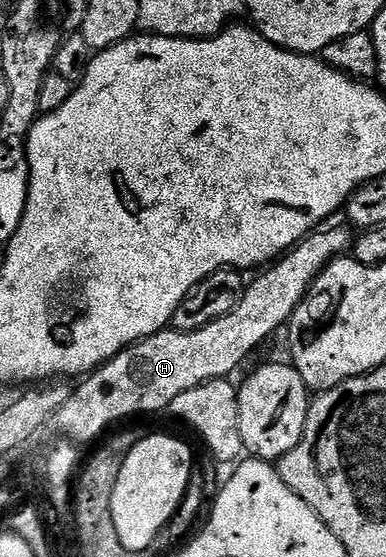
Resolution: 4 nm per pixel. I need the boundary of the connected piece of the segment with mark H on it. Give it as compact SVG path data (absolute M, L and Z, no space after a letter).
M346 225L343 226L335 226L332 230L327 230L328 228L319 228L314 232L307 235L303 241L297 243L295 246L292 246L290 250L286 251L272 265L270 268L264 269L262 271L263 274L260 278L255 278L246 283L245 289L243 291L243 298L239 302L239 306L237 308L233 308L233 312L229 312L225 316L221 316L217 320L213 320L213 324L205 324L205 328L201 328L200 330L194 330L193 332L180 332L179 330L172 330L170 328L166 330L162 330L161 332L157 332L153 336L149 336L148 338L142 338L140 342L134 342L129 348L125 348L118 354L117 357L111 358L108 362L103 363L102 366L99 367L98 370L86 375L82 379L83 382L80 386L76 385L74 389L71 391L71 395L69 396L69 400L65 400L65 404L61 404L61 408L55 414L53 419L53 426L56 426L57 429L63 433L62 437L64 439L70 440L76 444L84 444L83 442L91 442L95 437L98 436L99 433L102 432L106 426L111 426L114 422L119 422L122 418L127 418L130 414L155 414L158 410L166 411L173 400L177 400L177 396L181 396L181 392L189 392L189 388L197 388L201 384L205 384L206 382L211 382L214 378L225 378L230 379L232 377L231 373L234 372L235 369L238 368L239 365L242 364L243 361L246 360L247 357L250 356L251 353L254 352L255 349L258 348L259 345L262 344L266 338L271 338L275 333L282 331L284 327L290 323L291 317L293 316L293 312L298 306L301 304L301 300L307 295L307 289L310 288L311 285L315 282L315 277L319 275L330 262L334 262L336 258L346 255L348 251L352 249L353 246L353 234L350 229Z

